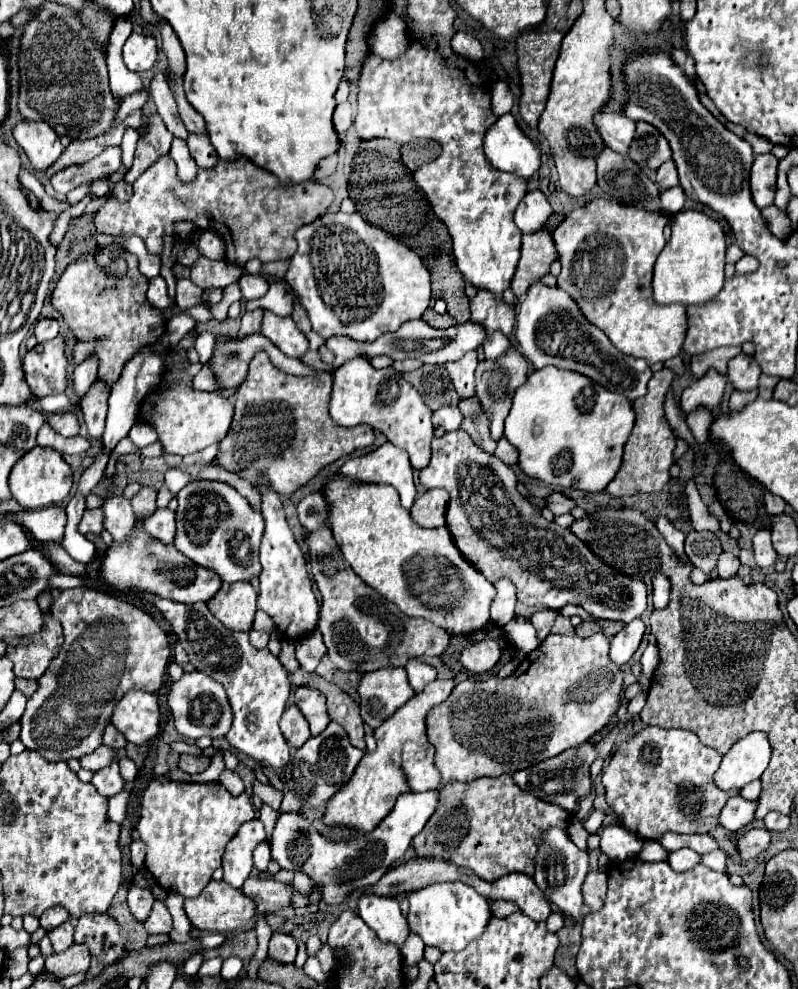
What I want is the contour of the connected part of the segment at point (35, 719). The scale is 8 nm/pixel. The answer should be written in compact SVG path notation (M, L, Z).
M66 589L62 595L50 605L50 615L62 623L64 643L60 645L58 655L50 661L46 673L38 679L36 693L28 699L26 711L20 719L22 731L20 741L26 749L40 753L46 761L70 761L80 759L102 745L104 725L110 723L112 711L116 703L130 691L142 689L150 693L158 693L164 681L164 673L170 661L170 643L168 635L160 629L160 625L142 609L118 601L116 597L94 591L94 589Z

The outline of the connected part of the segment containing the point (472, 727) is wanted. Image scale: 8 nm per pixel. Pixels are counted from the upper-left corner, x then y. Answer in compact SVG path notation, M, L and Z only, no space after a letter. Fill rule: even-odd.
M596 633L596 635L590 635L590 637L568 637L568 635L548 635L540 645L538 649L534 649L528 657L534 657L526 667L514 671L510 677L506 679L500 679L496 675L484 679L484 681L474 681L474 679L466 679L462 683L458 683L452 693L448 695L446 701L442 701L440 705L436 705L428 715L426 715L426 733L428 733L428 741L434 745L436 749L436 769L440 771L440 777L442 777L442 785L446 785L448 781L474 781L478 777L498 777L502 773L514 773L514 771L520 771L528 765L534 765L538 761L544 761L544 759L550 759L550 757L556 757L560 755L562 751L566 749L572 749L572 747L580 747L584 745L594 733L598 733L612 715L616 715L618 707L620 707L620 699L622 699L622 669L610 659L608 655L608 649L610 649L610 641L604 637L604 633ZM508 707L524 707L524 713L516 711L516 709L508 709ZM508 723L518 723L516 729L510 729L512 725Z

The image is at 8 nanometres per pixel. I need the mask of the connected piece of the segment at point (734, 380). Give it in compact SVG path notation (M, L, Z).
M740 353L728 363L728 381L736 391L752 391L758 387L760 367L754 359Z

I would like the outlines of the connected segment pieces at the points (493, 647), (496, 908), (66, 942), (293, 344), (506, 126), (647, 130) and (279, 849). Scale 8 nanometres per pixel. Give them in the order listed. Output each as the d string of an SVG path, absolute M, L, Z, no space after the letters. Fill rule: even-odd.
M480 641L462 651L460 661L472 673L484 673L500 659L500 645L496 641Z
M490 901L490 909L492 909L492 915L494 915L494 917L500 917L500 919L504 919L504 917L514 915L514 913L520 911L520 909L518 909L514 903L510 903L510 901Z
M66 921L64 925L58 925L56 929L48 931L48 937L50 937L50 941L52 941L54 953L66 951L66 949L74 943L72 935L74 935L74 925L72 925L72 921Z
M266 311L260 333L268 337L280 351L284 351L284 355L294 359L302 359L310 349L306 335L298 329L292 317L280 317Z
M502 115L484 135L486 161L522 179L532 177L540 167L540 149L518 129L512 115Z
M638 121L636 137L630 145L630 159L636 161L640 167L658 169L670 157L672 149L668 145L668 139L654 125Z
M438 791L408 793L400 795L390 815L368 835L358 835L348 843L332 843L318 835L312 825L296 813L282 813L272 835L272 859L280 863L282 869L304 871L312 877L314 885L324 885L324 901L330 905L342 903L352 891L374 885L412 845L412 839L422 831L426 821L432 817L440 803Z

